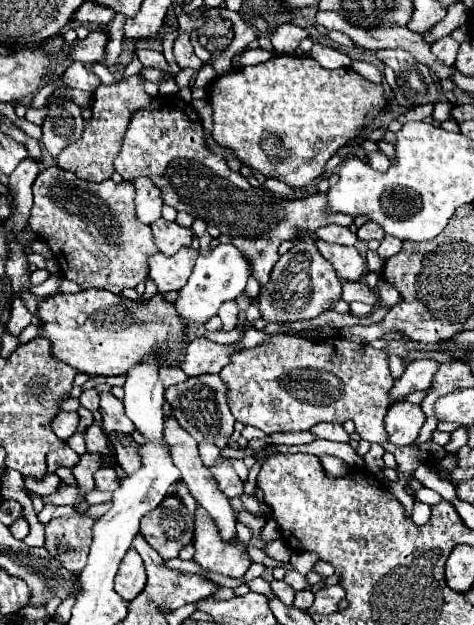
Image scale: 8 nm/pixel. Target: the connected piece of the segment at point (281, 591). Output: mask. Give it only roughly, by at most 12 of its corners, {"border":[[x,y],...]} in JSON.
{"border":[[273,580],[275,596],[293,606],[295,590],[283,580]]}

